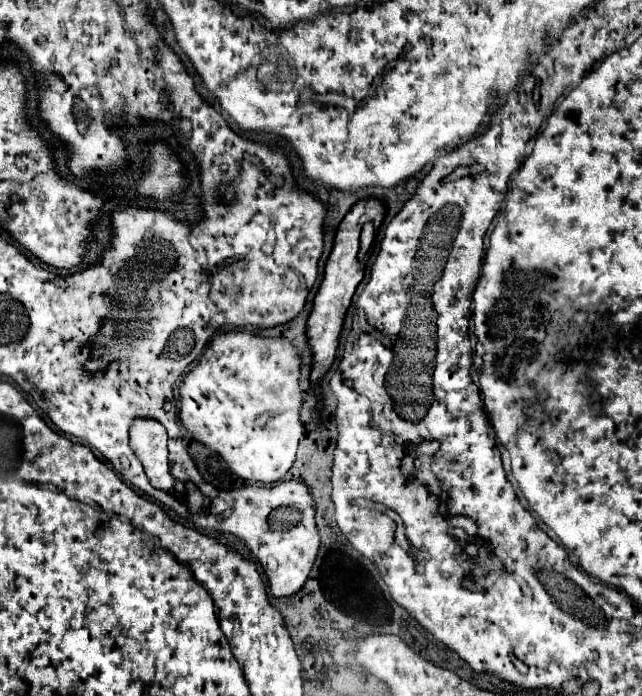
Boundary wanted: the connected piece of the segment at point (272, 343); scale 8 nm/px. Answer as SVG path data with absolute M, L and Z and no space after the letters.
M241 329L234 331L221 333L211 340L198 366L180 384L180 420L194 440L216 450L240 478L276 484L292 468L299 441L305 434L298 414L302 406L298 388L300 358L284 338L254 336Z

